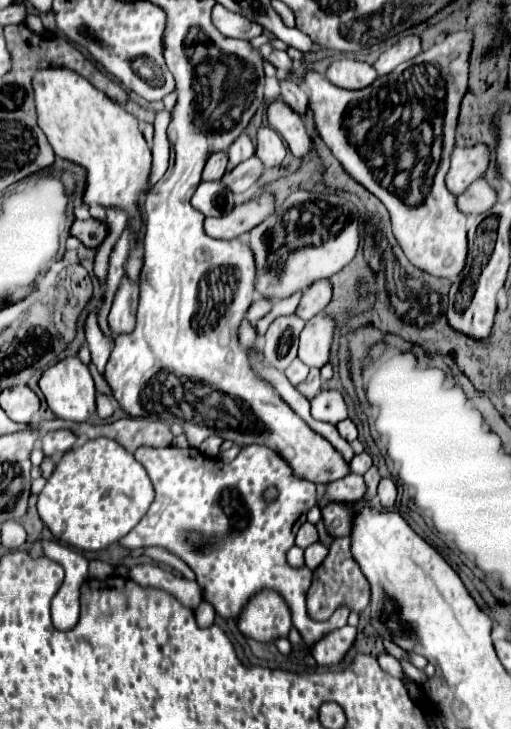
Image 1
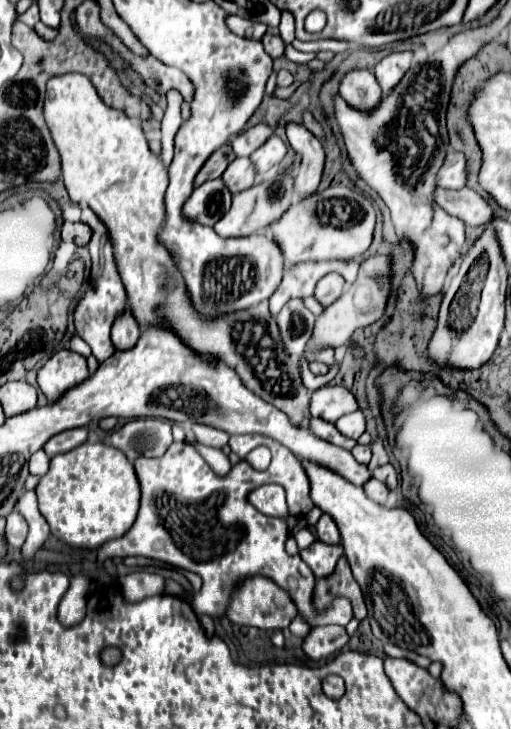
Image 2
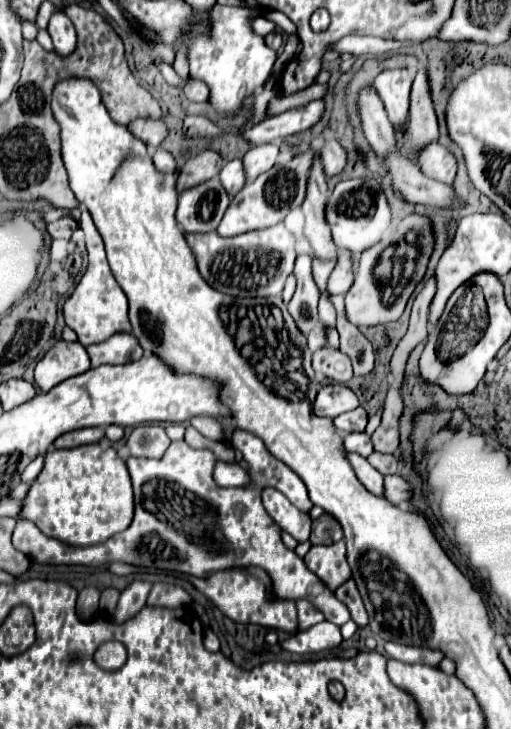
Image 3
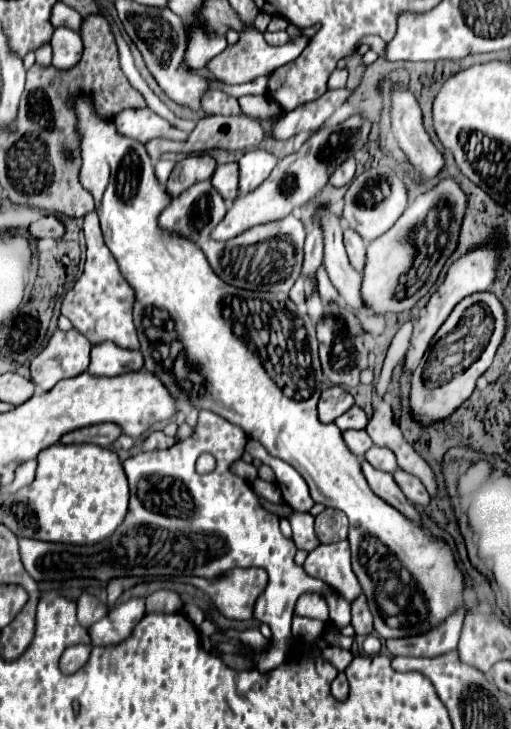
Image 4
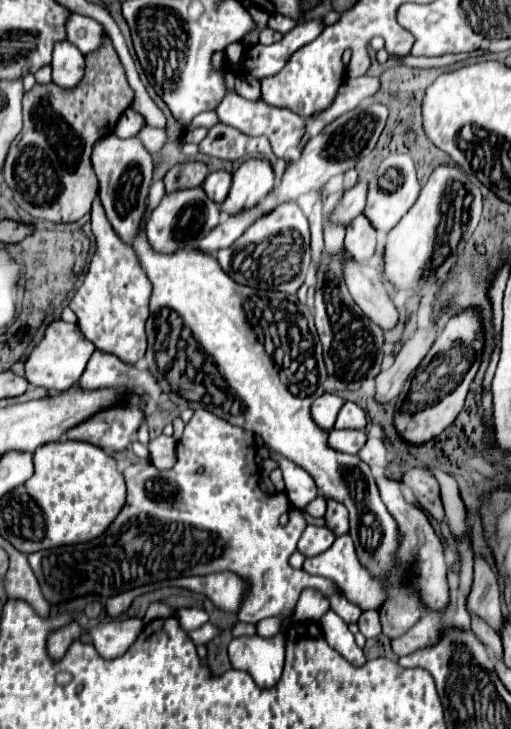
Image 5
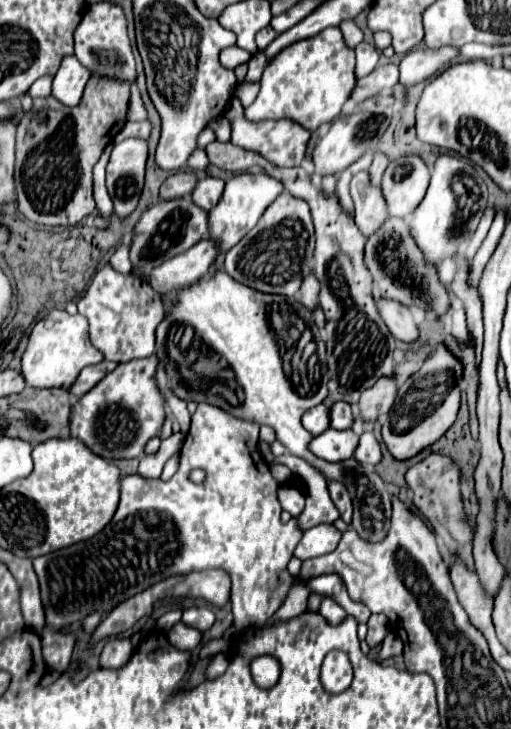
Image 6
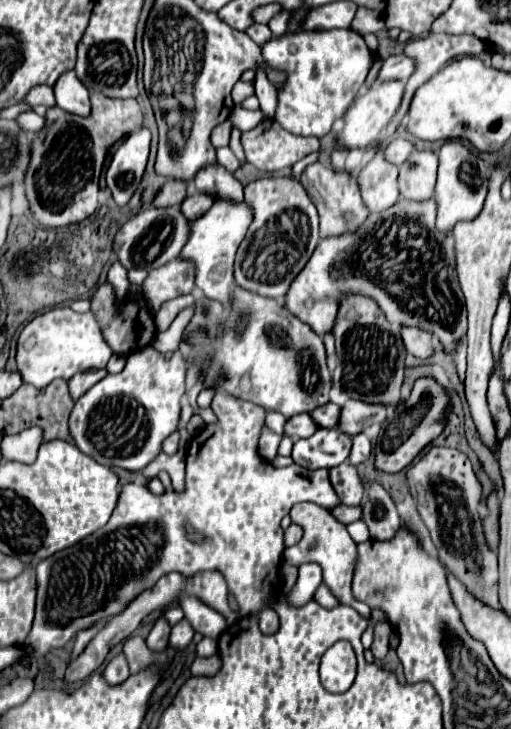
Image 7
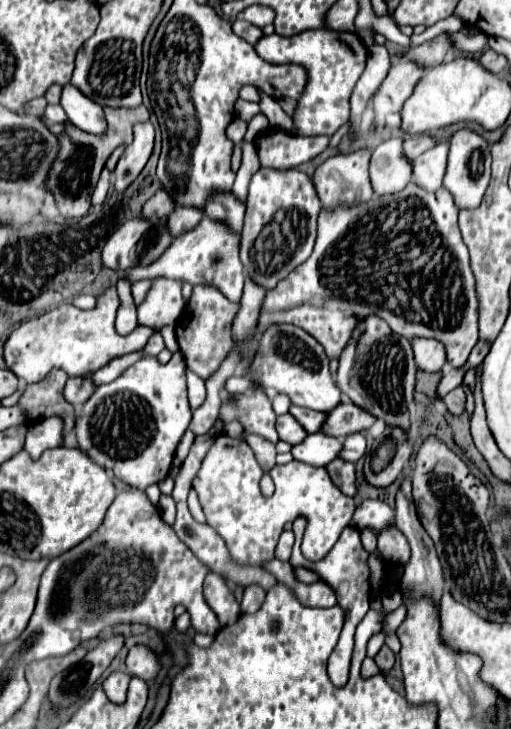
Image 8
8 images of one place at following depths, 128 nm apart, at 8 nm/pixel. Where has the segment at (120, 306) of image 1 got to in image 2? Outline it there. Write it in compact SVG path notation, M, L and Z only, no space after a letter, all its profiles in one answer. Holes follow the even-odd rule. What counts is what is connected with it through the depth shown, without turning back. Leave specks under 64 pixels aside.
M124 308L124 312L114 320L112 324L112 344L116 350L128 350L136 344L140 336L140 324L136 322L130 308Z

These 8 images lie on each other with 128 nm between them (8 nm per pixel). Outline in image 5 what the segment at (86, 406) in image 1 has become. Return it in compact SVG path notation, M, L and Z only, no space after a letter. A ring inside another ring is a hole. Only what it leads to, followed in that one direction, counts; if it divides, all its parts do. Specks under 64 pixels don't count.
M56 320L48 326L42 342L28 356L26 380L32 386L40 386L40 388L46 388L50 392L68 390L70 386L74 386L80 380L92 352L94 352L94 344L86 340L86 336L80 332L80 328L76 324L66 324L62 320Z

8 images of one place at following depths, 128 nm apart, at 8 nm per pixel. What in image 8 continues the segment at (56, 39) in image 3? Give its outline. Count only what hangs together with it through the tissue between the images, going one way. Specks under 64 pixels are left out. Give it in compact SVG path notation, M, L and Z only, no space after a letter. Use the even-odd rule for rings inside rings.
M66 84L62 88L60 104L62 104L68 120L72 124L76 124L78 128L84 128L84 132L92 132L92 134L104 132L106 124L104 124L102 106L96 104L94 100L90 100L88 96L84 96L74 84Z

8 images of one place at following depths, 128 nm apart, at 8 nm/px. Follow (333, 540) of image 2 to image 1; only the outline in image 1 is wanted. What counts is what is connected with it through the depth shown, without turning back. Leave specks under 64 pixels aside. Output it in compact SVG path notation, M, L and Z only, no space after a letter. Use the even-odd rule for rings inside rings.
M352 502L348 504L328 504L322 510L322 518L326 524L326 530L332 536L346 536L352 532L352 524L354 524L354 516L356 516L356 506Z

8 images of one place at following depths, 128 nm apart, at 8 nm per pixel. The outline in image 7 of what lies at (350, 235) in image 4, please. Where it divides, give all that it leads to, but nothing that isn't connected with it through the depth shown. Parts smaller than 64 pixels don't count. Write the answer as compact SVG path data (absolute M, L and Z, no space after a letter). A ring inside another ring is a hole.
M378 152L358 174L358 188L362 202L368 212L382 212L398 202L396 188L398 166L392 166L384 160L384 152Z

